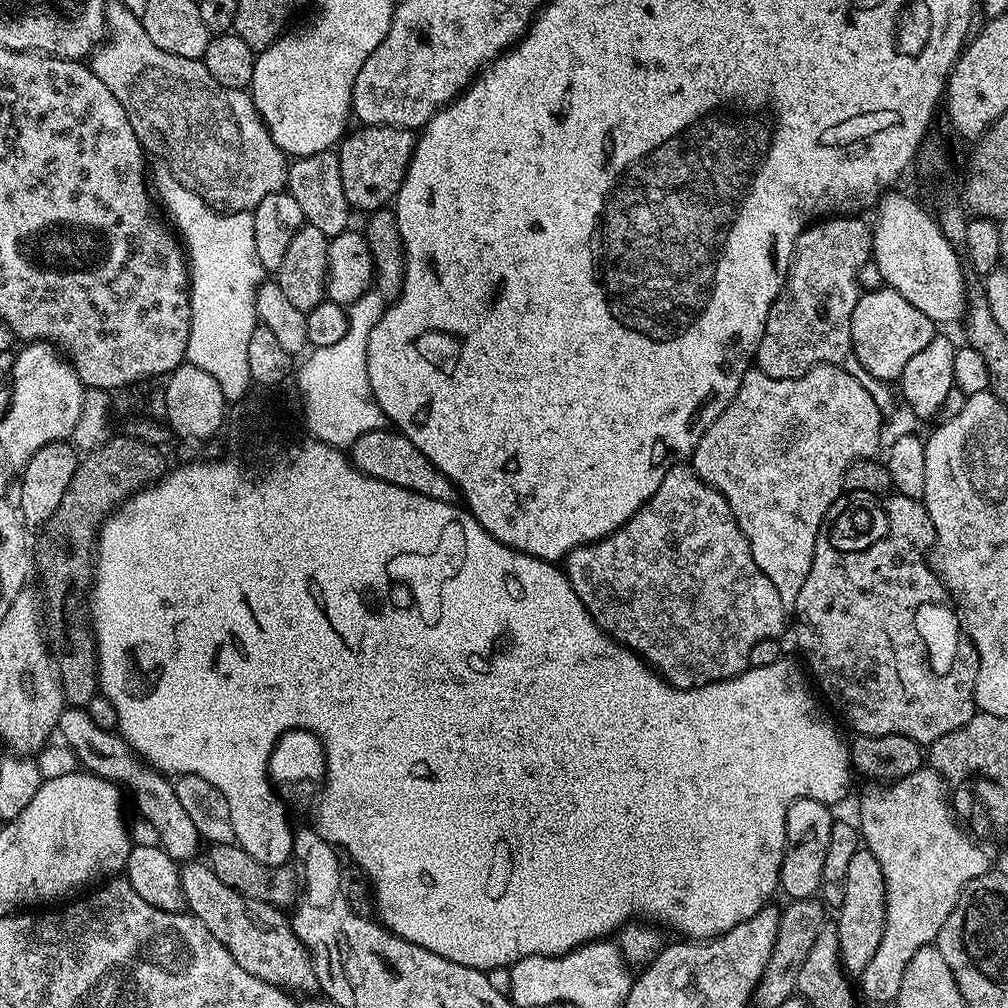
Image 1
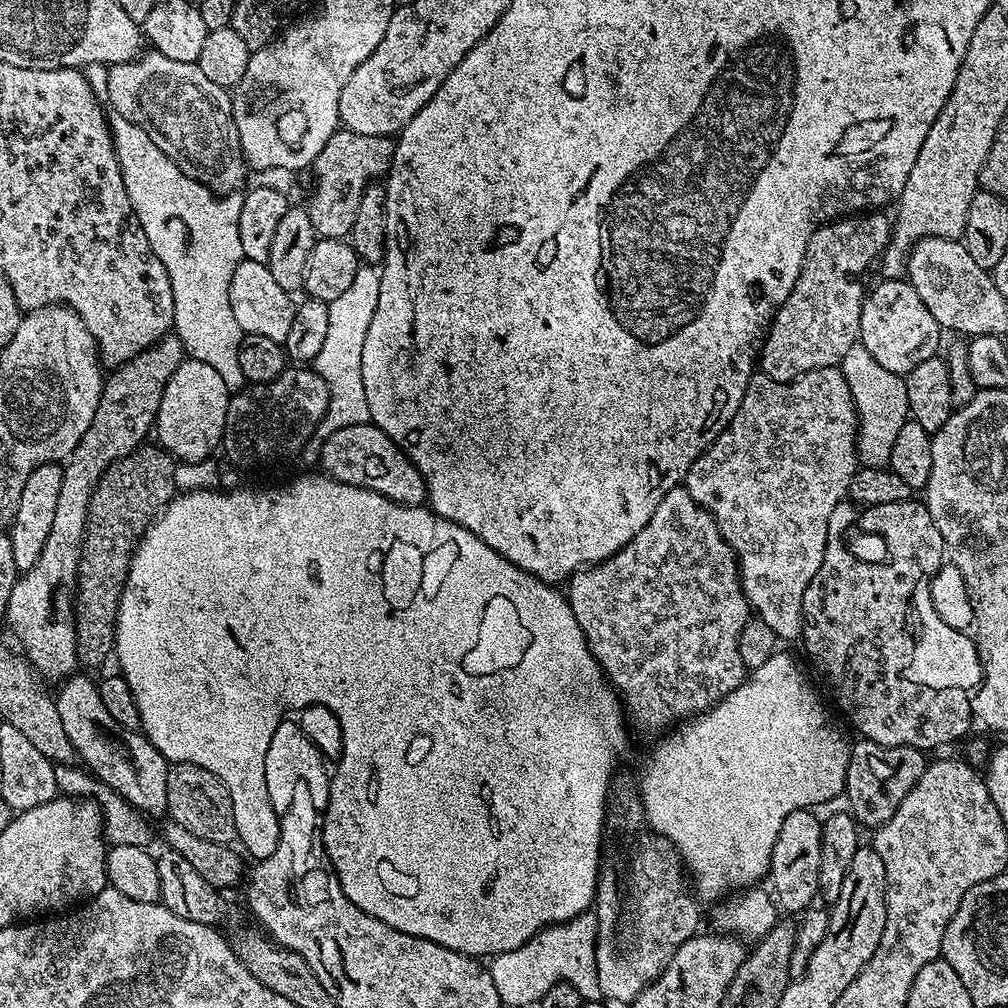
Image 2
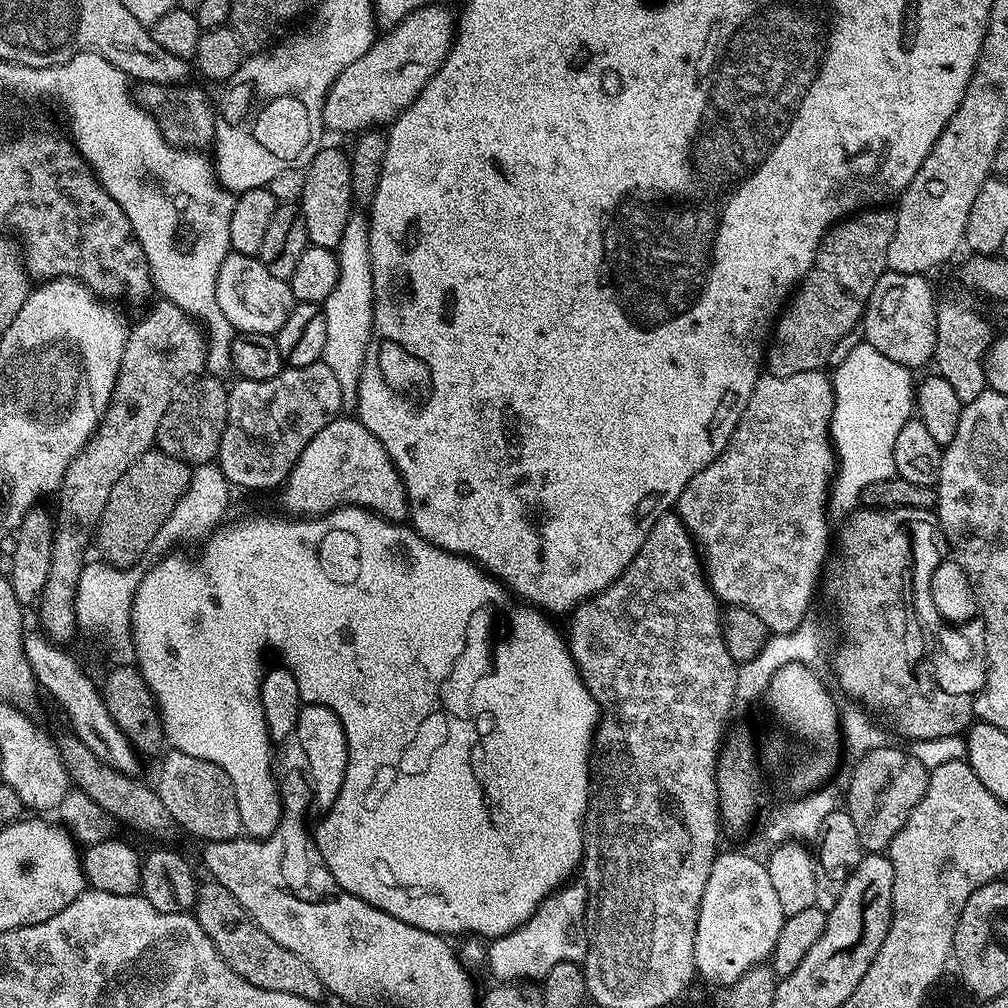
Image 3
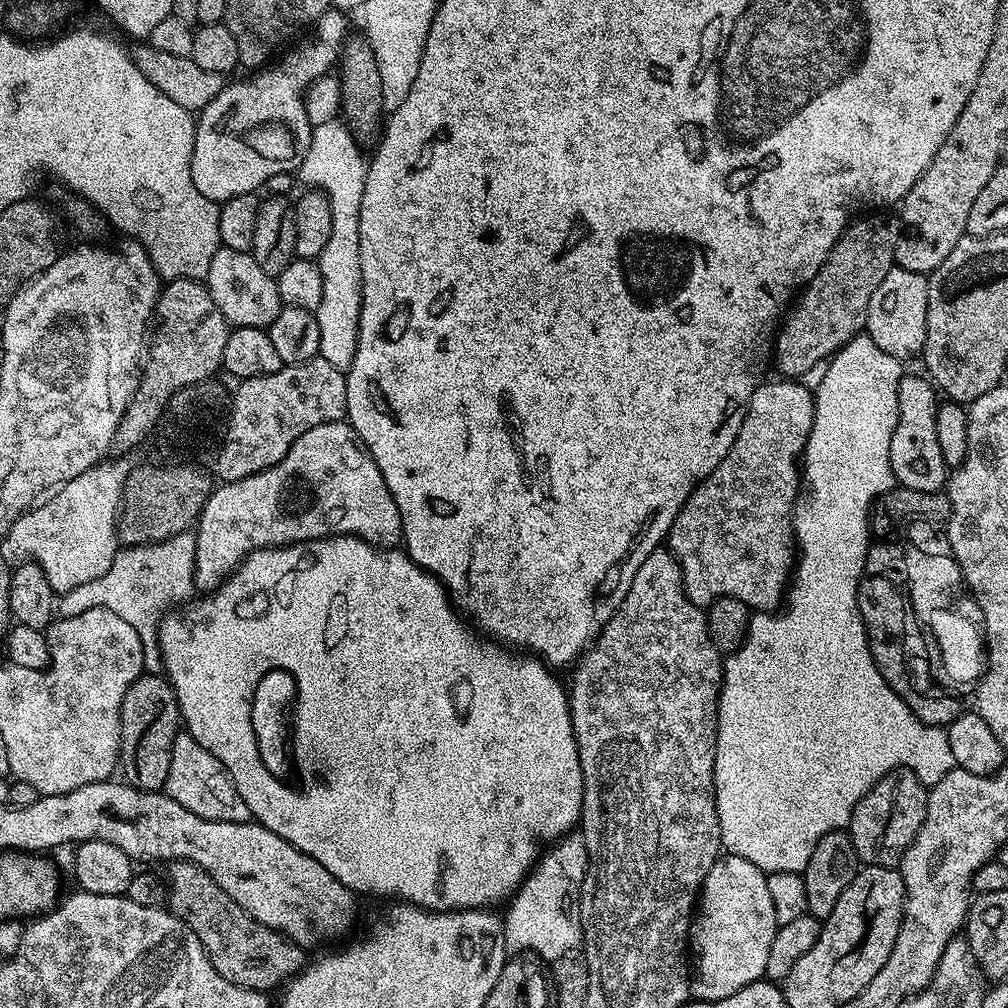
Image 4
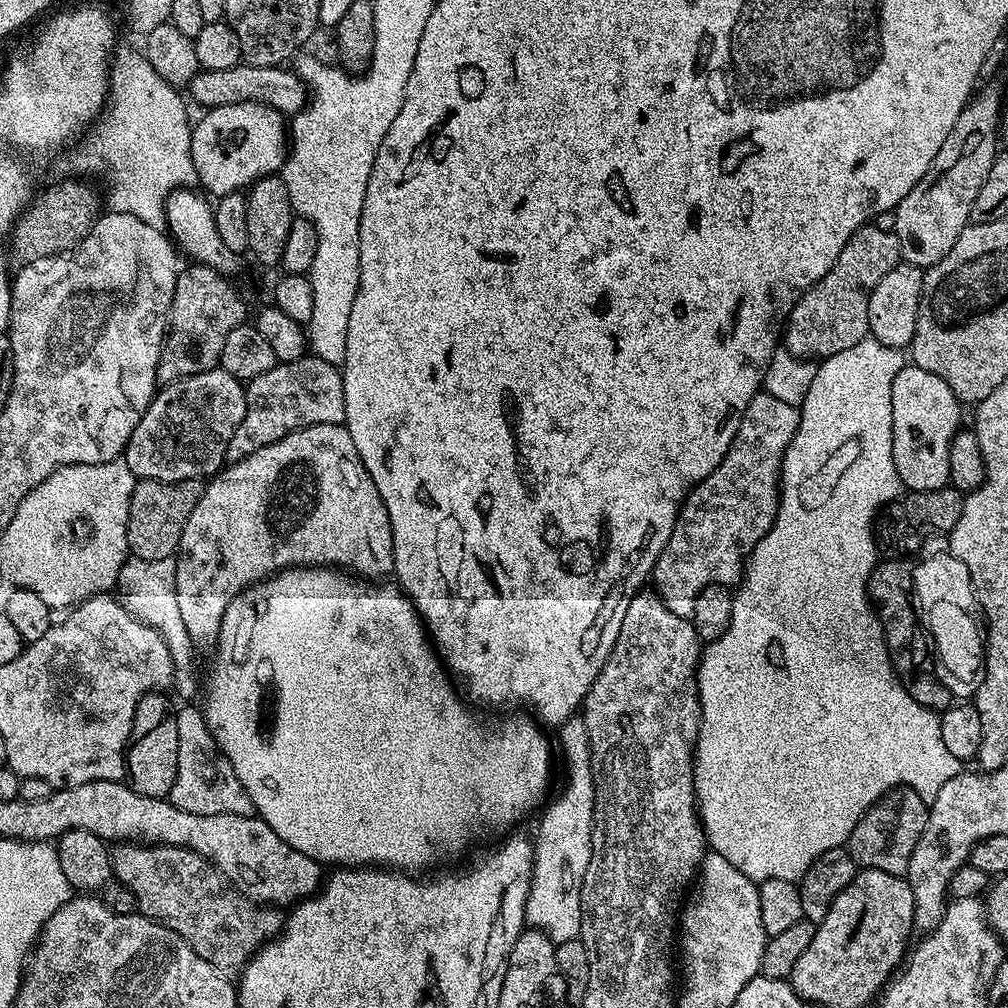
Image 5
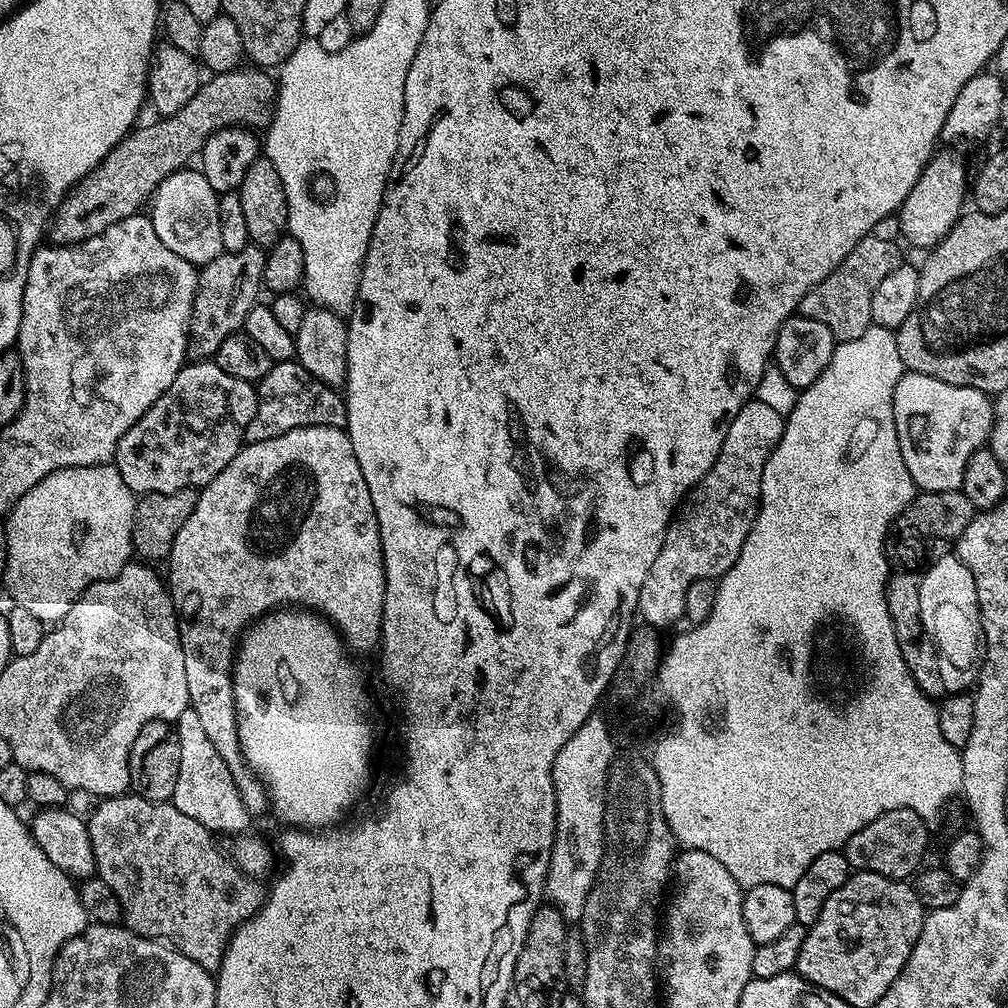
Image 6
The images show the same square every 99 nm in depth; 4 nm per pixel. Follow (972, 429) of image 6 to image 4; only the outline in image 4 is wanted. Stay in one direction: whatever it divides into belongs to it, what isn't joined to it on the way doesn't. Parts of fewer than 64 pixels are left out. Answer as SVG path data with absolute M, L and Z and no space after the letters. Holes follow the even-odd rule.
M906 374L900 379L898 426L894 426L894 438L890 438L890 466L899 487L938 492L946 484L946 465L934 430L938 392L931 379L921 376Z

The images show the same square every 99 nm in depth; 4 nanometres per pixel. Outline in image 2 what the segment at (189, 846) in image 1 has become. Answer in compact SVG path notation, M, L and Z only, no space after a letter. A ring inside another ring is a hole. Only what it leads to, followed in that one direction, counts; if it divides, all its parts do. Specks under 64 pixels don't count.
M73 674L59 685L60 696L55 697L58 714L62 714L62 726L66 729L66 738L76 748L77 757L82 761L83 767L96 776L106 786L112 787L128 803L132 804L140 813L149 817L164 816L168 811L168 798L166 796L166 782L168 781L169 760L149 742L143 731L129 731L119 725L110 716L100 693L99 683L88 676Z

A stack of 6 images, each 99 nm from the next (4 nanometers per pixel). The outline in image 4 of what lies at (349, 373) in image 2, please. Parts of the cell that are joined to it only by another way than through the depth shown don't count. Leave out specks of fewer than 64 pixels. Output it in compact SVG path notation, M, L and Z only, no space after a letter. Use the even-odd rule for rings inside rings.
M337 118L330 122L315 125L312 130L312 141L306 150L306 158L298 169L300 180L312 190L319 190L328 197L332 225L330 238L326 247L318 258L322 270L322 302L316 307L315 314L318 318L318 338L320 339L320 354L330 362L330 366L338 366L346 370L354 362L354 354L358 346L358 318L362 310L362 270L360 269L360 255L358 254L358 214L362 206L362 190L366 186L368 166L366 156L360 153L361 145L353 136L351 129L343 119Z

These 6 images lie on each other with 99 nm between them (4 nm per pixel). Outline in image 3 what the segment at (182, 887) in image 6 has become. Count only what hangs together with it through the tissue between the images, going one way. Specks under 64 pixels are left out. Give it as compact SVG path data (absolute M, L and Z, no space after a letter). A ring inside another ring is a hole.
M215 882L207 883L199 885L194 915L198 926L206 930L206 938L214 942L214 950L218 950L218 954L228 963L230 970L234 970L234 974L246 978L246 982L262 990L278 990L286 994L294 994L298 998L323 1001L326 989L318 974L314 974L314 970L310 970L310 966L302 962L298 954L290 954L286 946L278 946L278 942L274 942L274 938L270 938L266 930L258 927L248 917L246 910L242 910L234 894L226 890L226 886Z

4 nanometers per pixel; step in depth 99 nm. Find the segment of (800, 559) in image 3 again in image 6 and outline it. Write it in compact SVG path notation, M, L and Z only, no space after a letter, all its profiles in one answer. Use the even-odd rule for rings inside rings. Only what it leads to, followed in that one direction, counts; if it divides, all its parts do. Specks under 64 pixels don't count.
M755 398L748 400L742 406L742 410L738 410L738 414L734 418L734 422L730 422L730 430L726 430L726 438L722 442L722 450L718 450L718 458L714 462L714 466L710 466L710 470L700 479L700 483L692 489L690 495L681 503L678 509L678 515L673 519L672 523L668 525L664 541L662 542L662 550L658 550L658 558L654 558L654 566L650 566L650 571L646 573L646 578L642 581L642 590L638 594L638 602L636 603L636 611L639 619L645 625L651 626L657 630L665 630L671 624L681 623L684 620L684 611L686 610L686 590L690 590L690 582L695 580L716 580L724 576L729 570L730 566L734 566L734 562L738 562L742 546L746 542L746 538L752 529L752 523L756 517L756 509L760 507L760 491L762 490L762 470L766 470L766 462L770 458L770 454L778 446L778 442L784 433L785 417L778 414L778 410L771 409L766 406L766 402L757 400Z

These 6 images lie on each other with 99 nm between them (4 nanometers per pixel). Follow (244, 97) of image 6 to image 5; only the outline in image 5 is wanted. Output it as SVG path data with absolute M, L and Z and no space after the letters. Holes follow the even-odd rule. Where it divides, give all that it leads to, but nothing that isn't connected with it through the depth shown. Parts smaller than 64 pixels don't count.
M80 178L60 180L44 193L37 195L24 209L12 226L10 252L20 259L21 265L38 262L38 258L50 258L78 246L90 234L102 215L102 196L91 188L91 183Z

